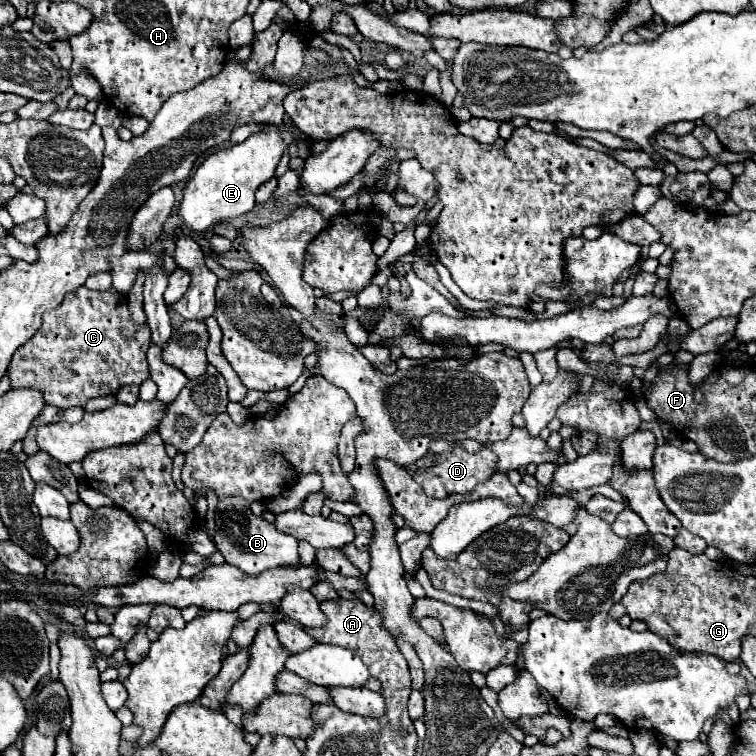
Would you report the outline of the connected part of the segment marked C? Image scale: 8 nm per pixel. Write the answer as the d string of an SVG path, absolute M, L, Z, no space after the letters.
M85 285L73 293L67 293L63 303L43 315L41 329L25 343L11 359L7 369L7 377L11 381L11 389L37 389L43 393L47 405L57 409L71 409L71 407L85 407L85 403L93 397L115 395L123 385L141 385L149 379L149 365L145 353L149 349L151 331L147 323L137 325L131 319L127 297L111 291L93 291Z

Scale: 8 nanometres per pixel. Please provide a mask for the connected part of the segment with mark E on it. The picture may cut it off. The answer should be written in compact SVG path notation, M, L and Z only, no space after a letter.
M263 125L263 129L251 133L245 143L209 155L183 189L179 217L189 225L189 229L203 233L219 221L245 215L255 207L257 187L273 177L283 151L301 139L305 139L305 135L301 135L301 129L295 125Z

